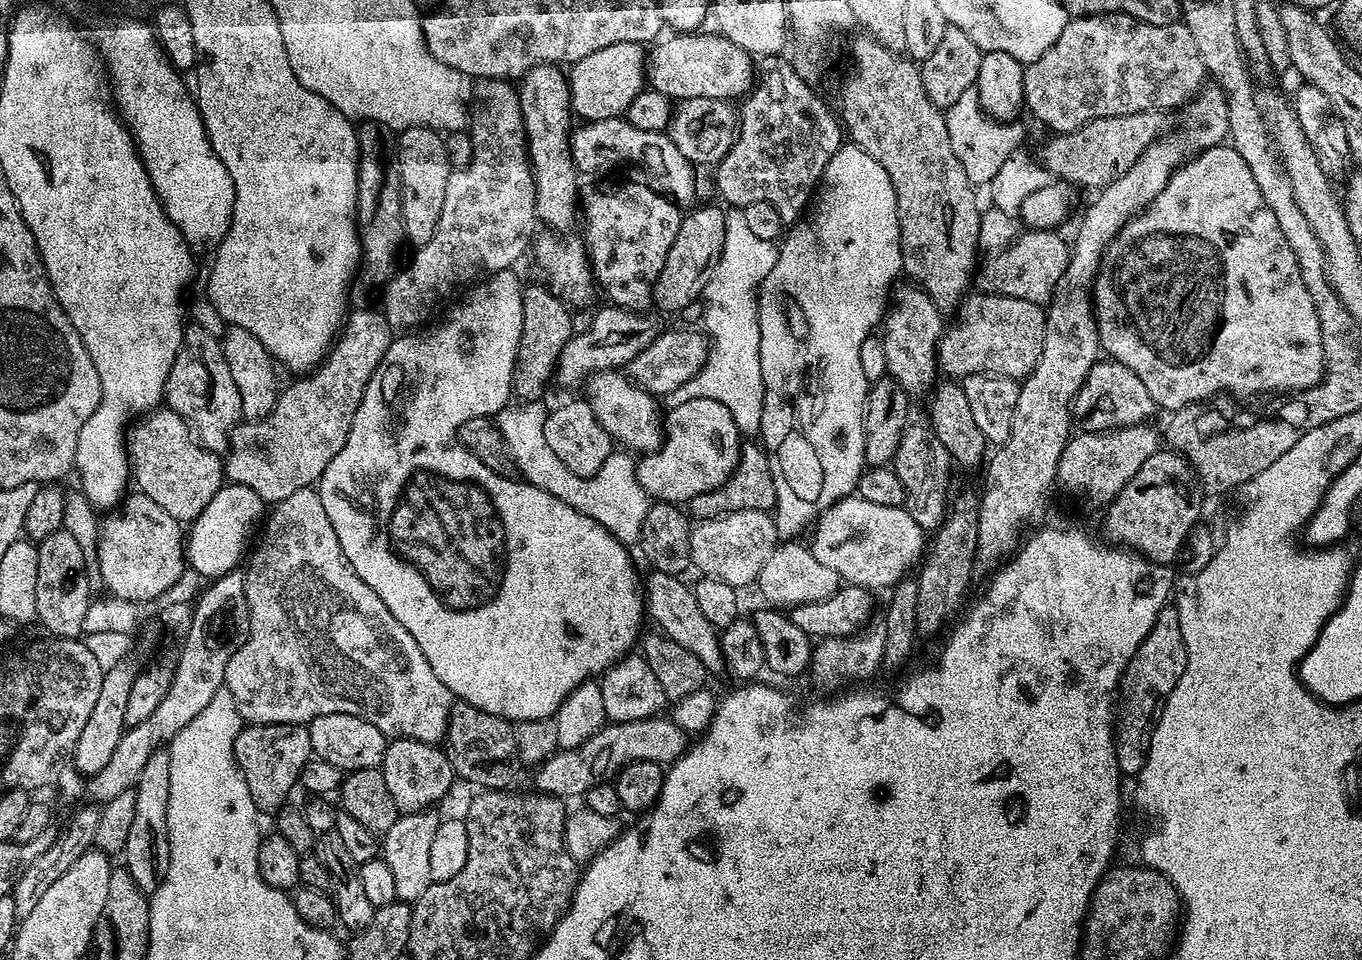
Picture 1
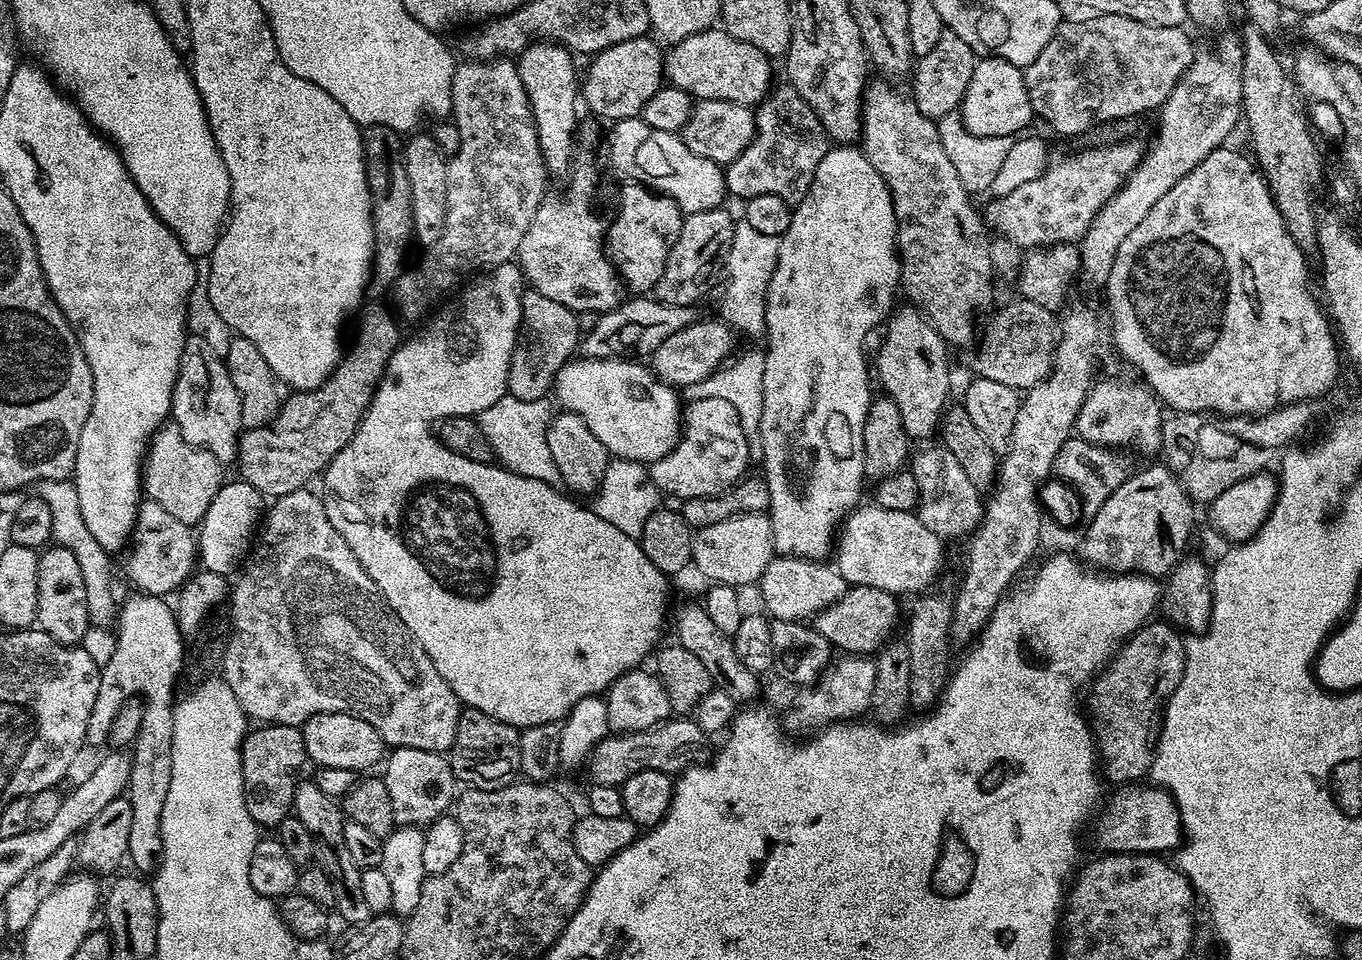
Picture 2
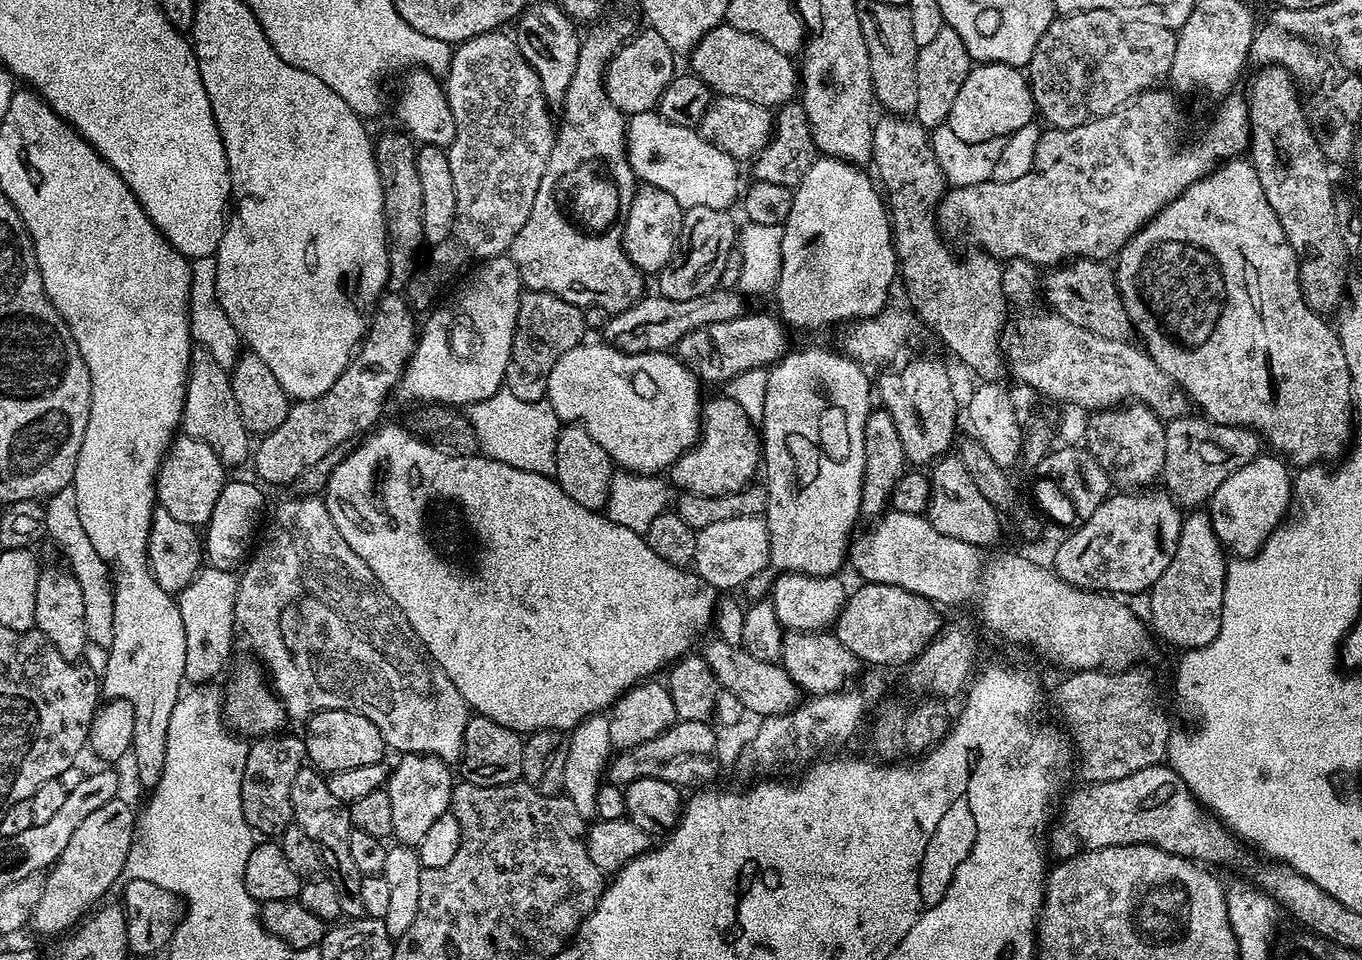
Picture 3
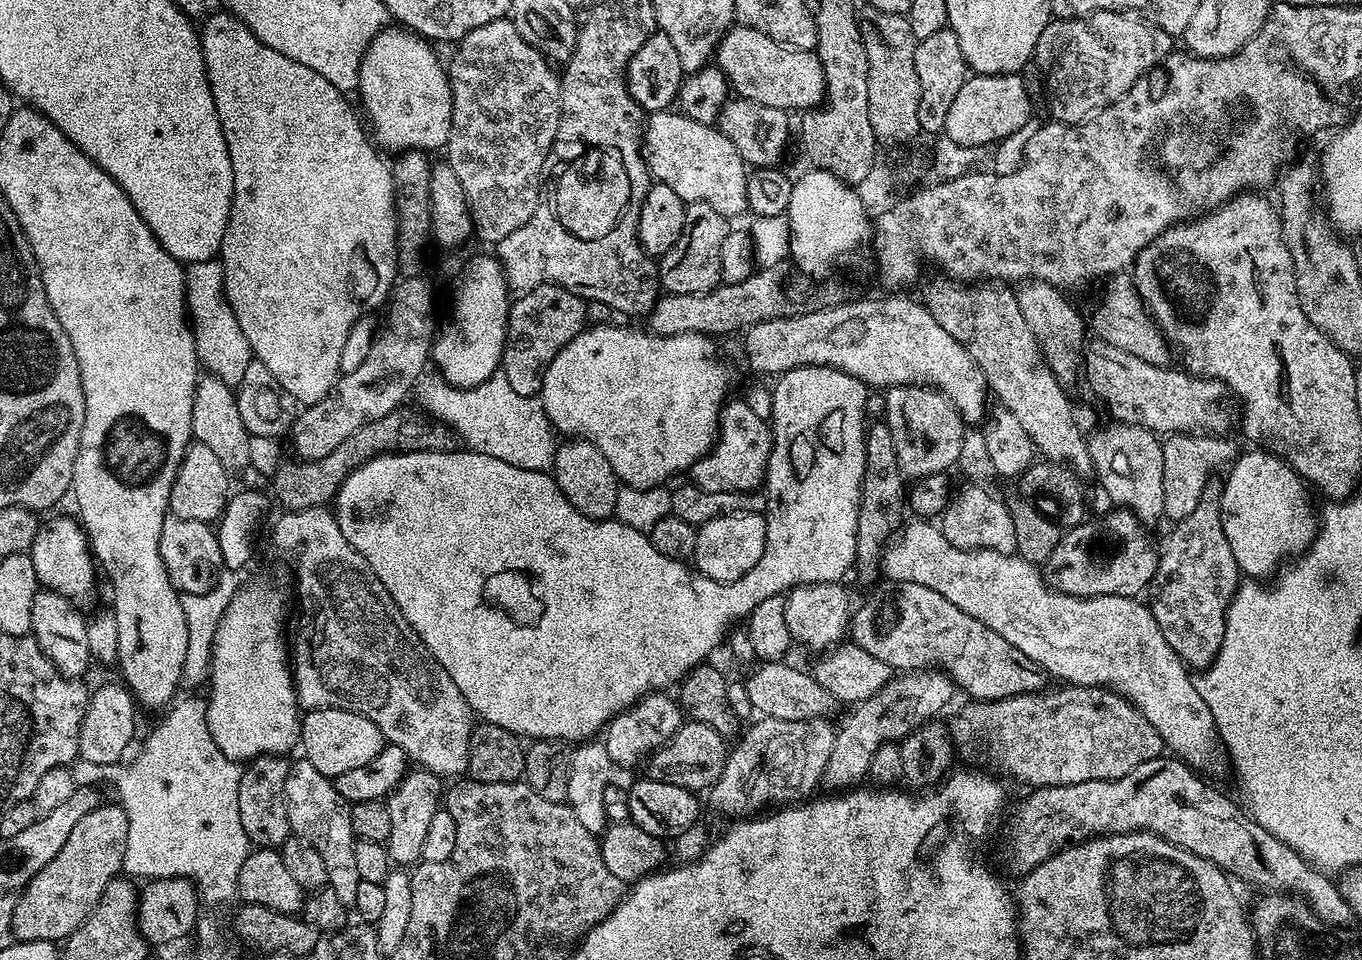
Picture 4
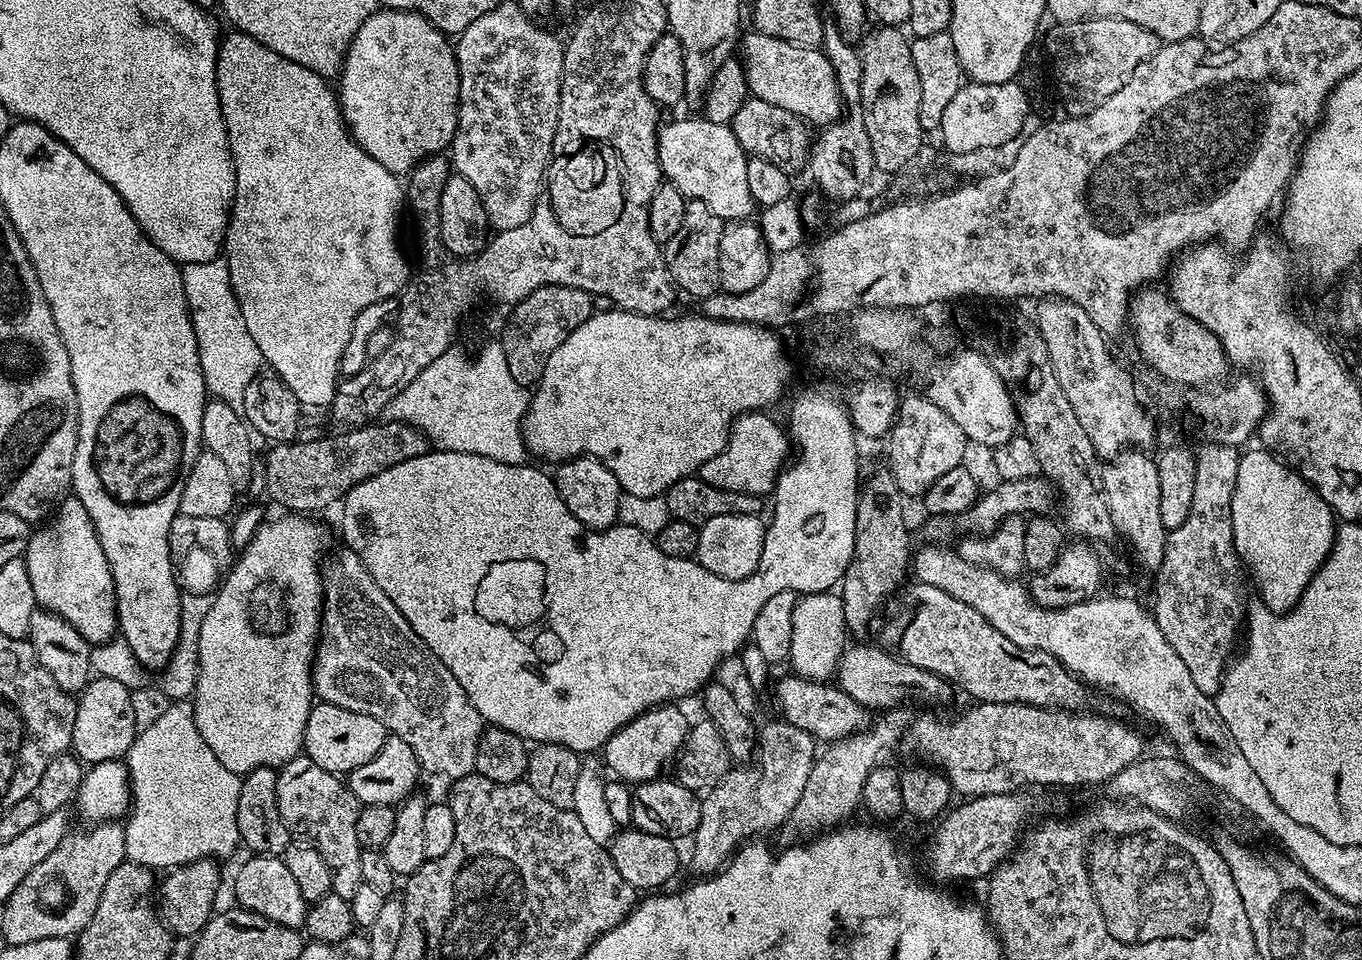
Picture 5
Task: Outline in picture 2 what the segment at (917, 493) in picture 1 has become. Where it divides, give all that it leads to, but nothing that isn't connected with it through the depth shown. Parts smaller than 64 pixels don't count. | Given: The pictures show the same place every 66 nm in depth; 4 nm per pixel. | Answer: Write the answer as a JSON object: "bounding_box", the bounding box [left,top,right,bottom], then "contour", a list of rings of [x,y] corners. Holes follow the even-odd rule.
{"bounding_box":[910,443,985,537],"contour":[[[932,443],[917,447],[920,449],[917,452],[915,449],[910,456],[910,471],[920,495],[920,503],[914,509],[916,517],[922,522],[922,526],[926,526],[926,530],[930,530],[935,536],[971,537],[984,516],[985,501],[982,493],[976,489],[974,482],[970,482],[970,478],[966,478],[966,473],[963,472],[962,466],[958,466],[954,454],[950,454],[950,450],[946,450],[943,444]]]}

